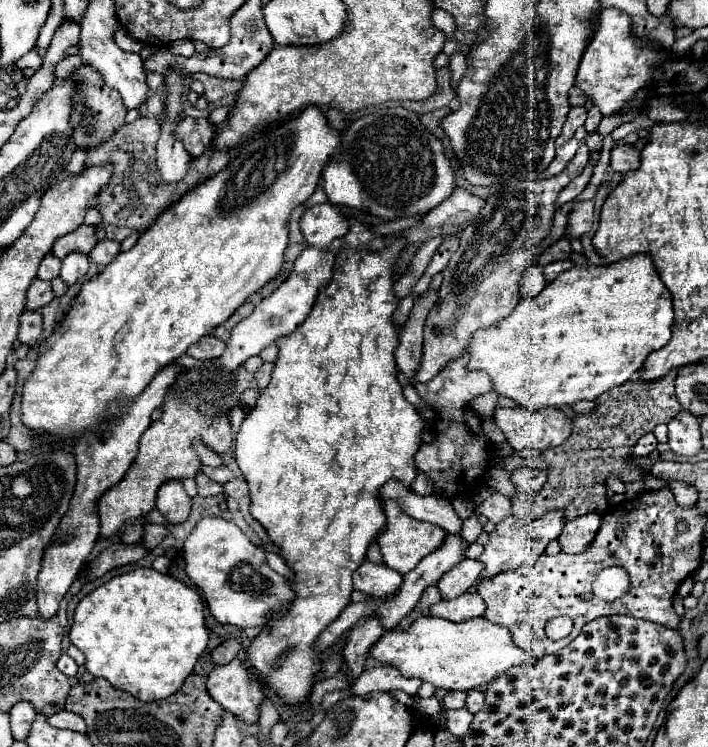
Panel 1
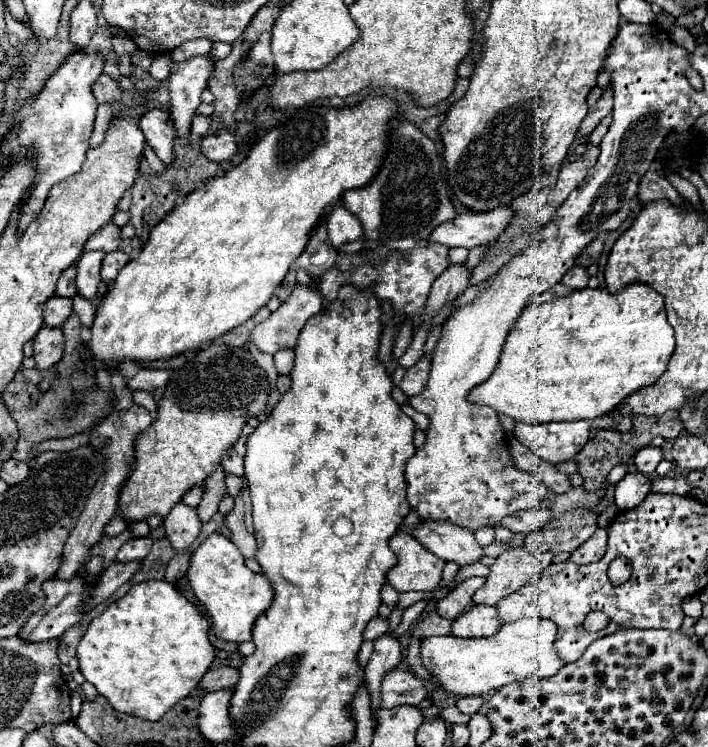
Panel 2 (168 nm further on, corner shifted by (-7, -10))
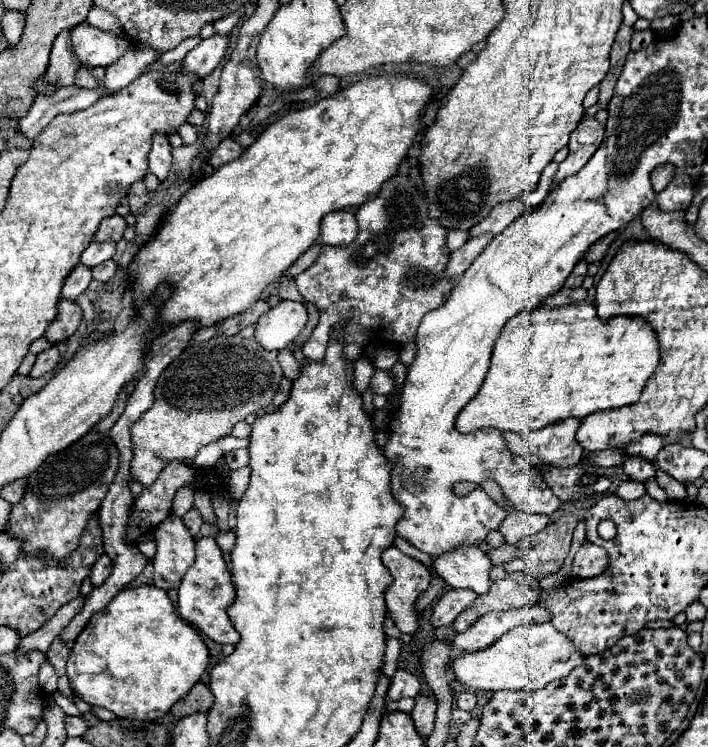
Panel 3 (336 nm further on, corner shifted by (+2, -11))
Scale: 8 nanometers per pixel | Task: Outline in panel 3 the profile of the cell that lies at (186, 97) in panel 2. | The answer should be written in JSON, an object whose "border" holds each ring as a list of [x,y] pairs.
{"border":[[[215,34],[209,40],[201,40],[199,46],[195,46],[181,62],[179,72],[187,72],[191,76],[195,76],[197,80],[203,80],[205,76],[209,76],[221,62],[225,50],[227,50],[227,36],[219,36]]]}

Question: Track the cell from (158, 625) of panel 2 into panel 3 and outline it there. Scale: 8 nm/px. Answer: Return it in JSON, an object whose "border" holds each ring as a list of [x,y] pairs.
{"border":[[[141,584],[131,590],[121,590],[105,610],[91,616],[89,624],[75,638],[67,662],[67,676],[73,692],[87,704],[107,708],[119,718],[139,718],[151,722],[167,714],[171,706],[193,688],[207,664],[209,652],[203,638],[177,614],[167,592],[155,588],[153,584]]]}

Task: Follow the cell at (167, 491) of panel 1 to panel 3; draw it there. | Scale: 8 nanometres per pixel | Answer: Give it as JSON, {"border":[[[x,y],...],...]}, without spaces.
{"border":[[[171,514],[155,528],[155,542],[157,554],[153,558],[153,584],[161,590],[177,588],[195,560],[195,538],[187,532],[183,520]]]}

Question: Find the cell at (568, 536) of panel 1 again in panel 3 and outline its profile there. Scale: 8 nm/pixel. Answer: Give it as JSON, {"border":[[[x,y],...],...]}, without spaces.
{"border":[[[583,542],[575,554],[571,574],[573,578],[593,578],[599,576],[605,568],[607,568],[607,552],[593,542]]]}

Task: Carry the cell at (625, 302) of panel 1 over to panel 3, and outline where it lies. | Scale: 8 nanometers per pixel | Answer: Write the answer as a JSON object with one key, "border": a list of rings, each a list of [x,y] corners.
{"border":[[[573,302],[559,308],[539,306],[531,312],[515,314],[505,324],[493,348],[491,368],[485,382],[475,398],[463,406],[455,426],[463,434],[485,426],[499,428],[501,432],[511,430],[517,434],[527,434],[571,416],[585,418],[597,410],[635,404],[659,362],[659,340],[655,338],[655,332],[651,332],[651,324],[641,316],[613,316],[603,320],[589,302]]]}

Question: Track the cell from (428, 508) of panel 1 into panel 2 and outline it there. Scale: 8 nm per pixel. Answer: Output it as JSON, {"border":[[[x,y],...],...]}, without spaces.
{"border":[[[420,521],[418,527],[414,529],[414,537],[422,543],[422,547],[432,551],[436,557],[452,561],[460,569],[478,563],[484,557],[482,545],[478,545],[474,533],[452,523]]]}

